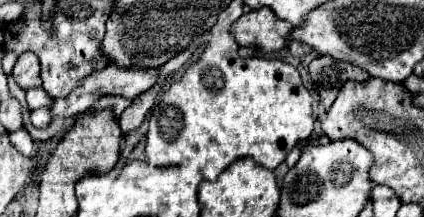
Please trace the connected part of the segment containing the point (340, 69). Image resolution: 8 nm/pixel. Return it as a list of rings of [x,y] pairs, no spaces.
[[[317,57],[309,63],[309,73],[317,85],[321,103],[325,109],[331,107],[335,101],[341,85],[345,81],[367,81],[369,75],[361,67],[355,67],[351,63],[343,63],[331,57]]]

